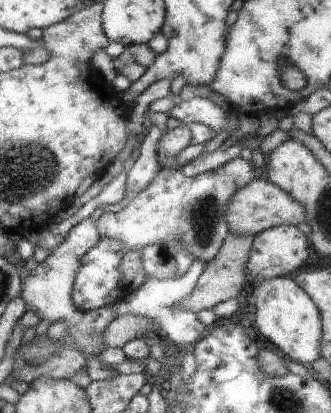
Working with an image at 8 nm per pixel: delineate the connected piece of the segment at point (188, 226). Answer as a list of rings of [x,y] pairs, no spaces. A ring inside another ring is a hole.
[[[242,157],[194,177],[185,176],[182,169],[171,172],[163,167],[159,176],[155,176],[155,180],[123,210],[114,214],[102,214],[96,221],[99,236],[123,244],[127,251],[161,244],[171,252],[175,242],[181,242],[181,246],[193,254],[195,259],[209,262],[227,238],[227,204],[230,204],[237,190],[247,186],[253,179],[253,168]]]

